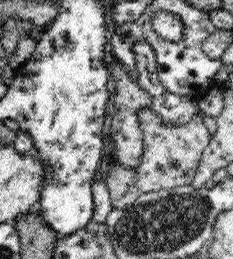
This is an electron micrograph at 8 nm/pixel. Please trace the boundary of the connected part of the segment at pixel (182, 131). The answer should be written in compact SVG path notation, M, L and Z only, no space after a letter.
M141 109L137 113L142 138L144 138L144 153L140 165L135 168L134 184L142 193L172 189L191 185L205 147L208 147L212 135L208 132L204 119L196 114L186 125L164 125L157 113L151 109Z

